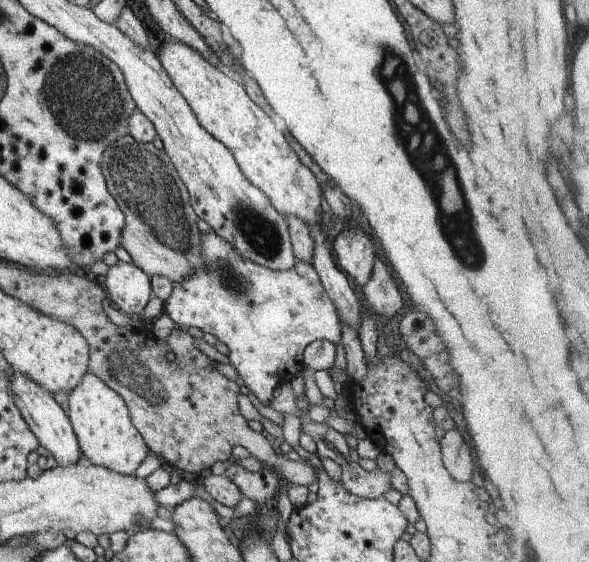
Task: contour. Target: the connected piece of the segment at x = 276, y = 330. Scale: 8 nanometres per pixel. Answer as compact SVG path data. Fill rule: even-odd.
M213 230L201 234L201 260L203 270L195 270L189 278L173 283L169 300L164 302L164 310L174 324L182 328L199 328L227 344L229 362L241 376L245 386L265 406L271 406L275 399L275 389L285 376L293 376L302 368L303 352L308 343L323 338L336 345L342 342L341 324L331 298L327 296L319 275L309 262L296 261L291 270L271 270L252 260L243 258L227 240L223 240Z

